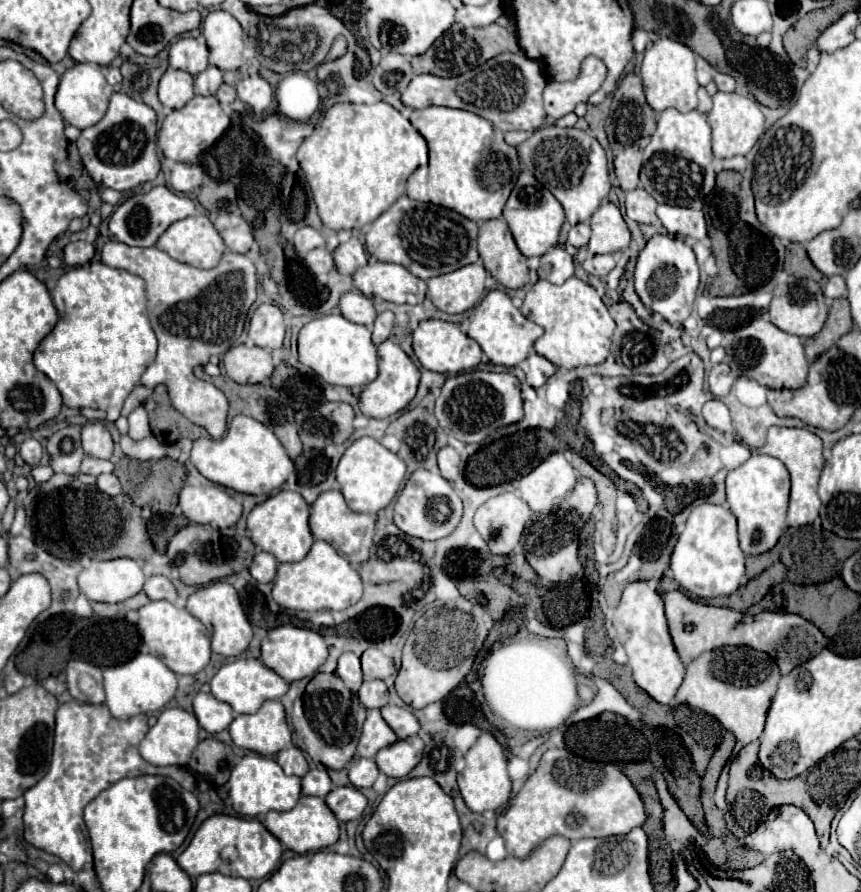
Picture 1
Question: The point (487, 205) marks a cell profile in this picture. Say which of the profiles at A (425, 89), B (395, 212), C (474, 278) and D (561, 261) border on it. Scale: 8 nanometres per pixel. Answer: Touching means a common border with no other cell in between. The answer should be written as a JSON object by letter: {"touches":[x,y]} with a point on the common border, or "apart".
{"A":{"touches":[463,110]},"B":{"touches":[455,212]},"C":"apart","D":"apart"}

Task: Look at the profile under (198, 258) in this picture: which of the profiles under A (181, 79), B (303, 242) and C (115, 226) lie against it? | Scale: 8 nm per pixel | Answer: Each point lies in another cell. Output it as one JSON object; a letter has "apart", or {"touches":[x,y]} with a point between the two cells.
{"A":"apart","B":"apart","C":{"touches":[171,224]}}

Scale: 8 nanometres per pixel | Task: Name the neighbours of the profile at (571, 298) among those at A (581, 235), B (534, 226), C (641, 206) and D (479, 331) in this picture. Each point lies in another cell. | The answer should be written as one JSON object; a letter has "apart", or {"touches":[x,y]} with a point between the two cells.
{"A":"apart","B":"apart","C":"apart","D":{"touches":[533,321]}}

